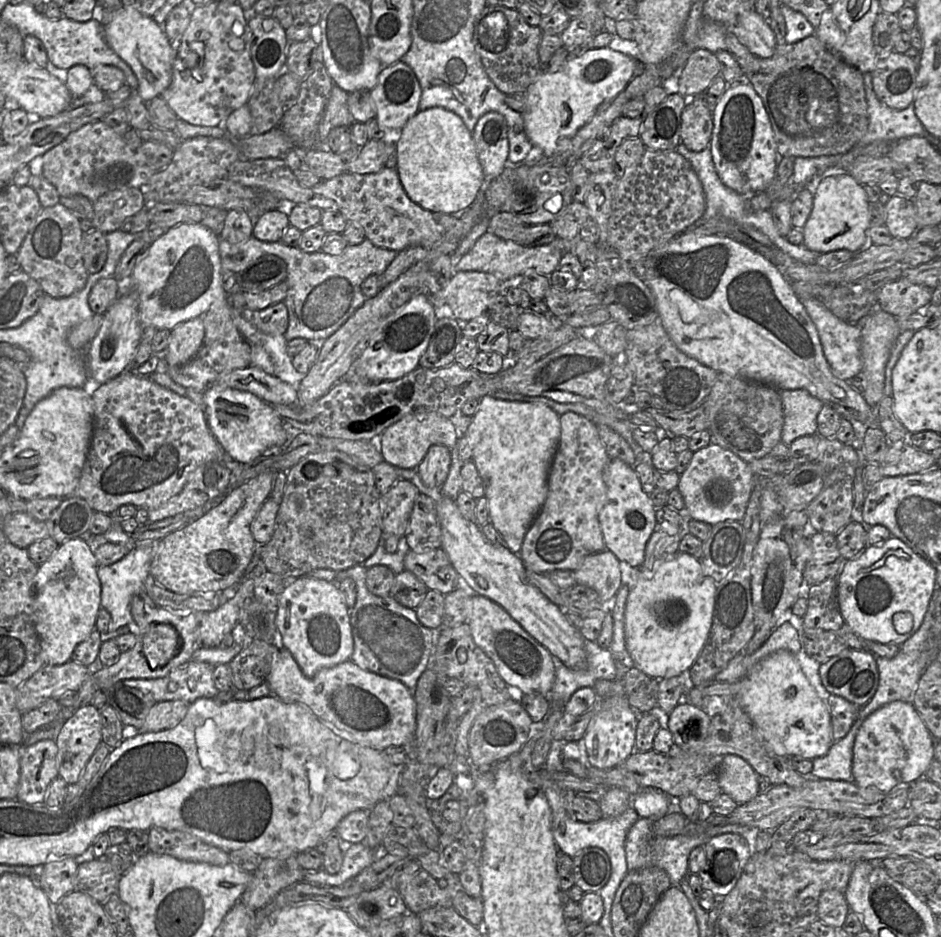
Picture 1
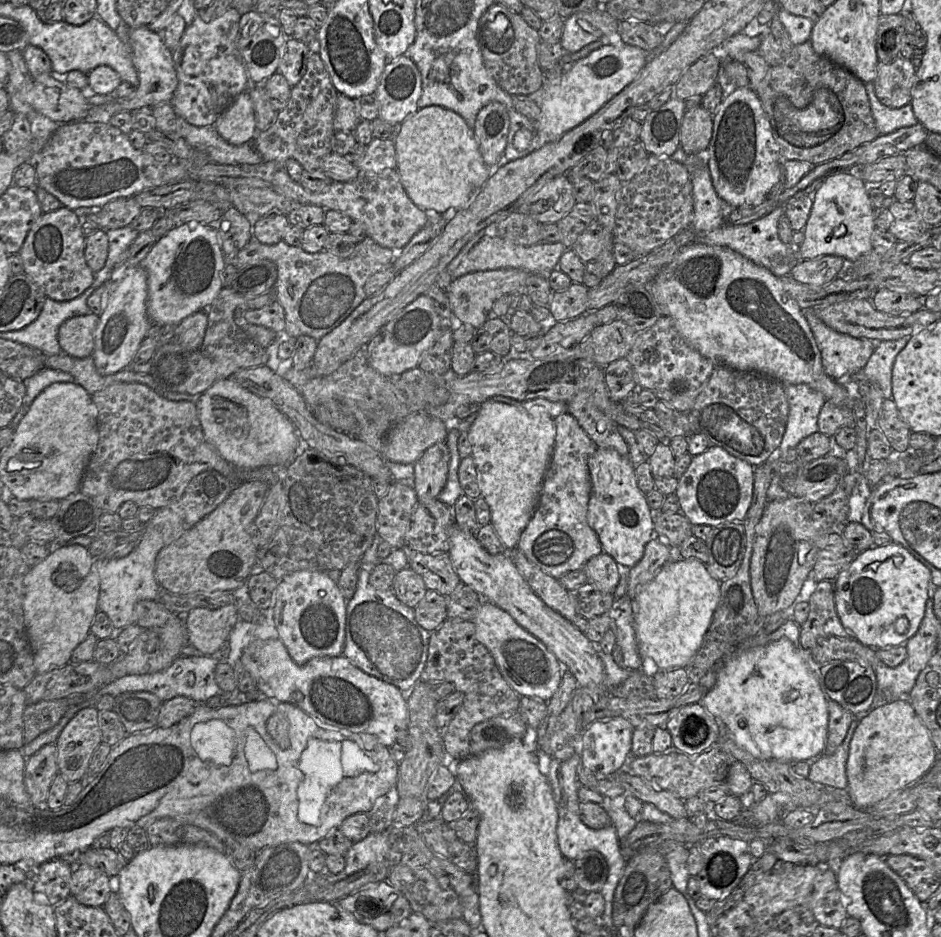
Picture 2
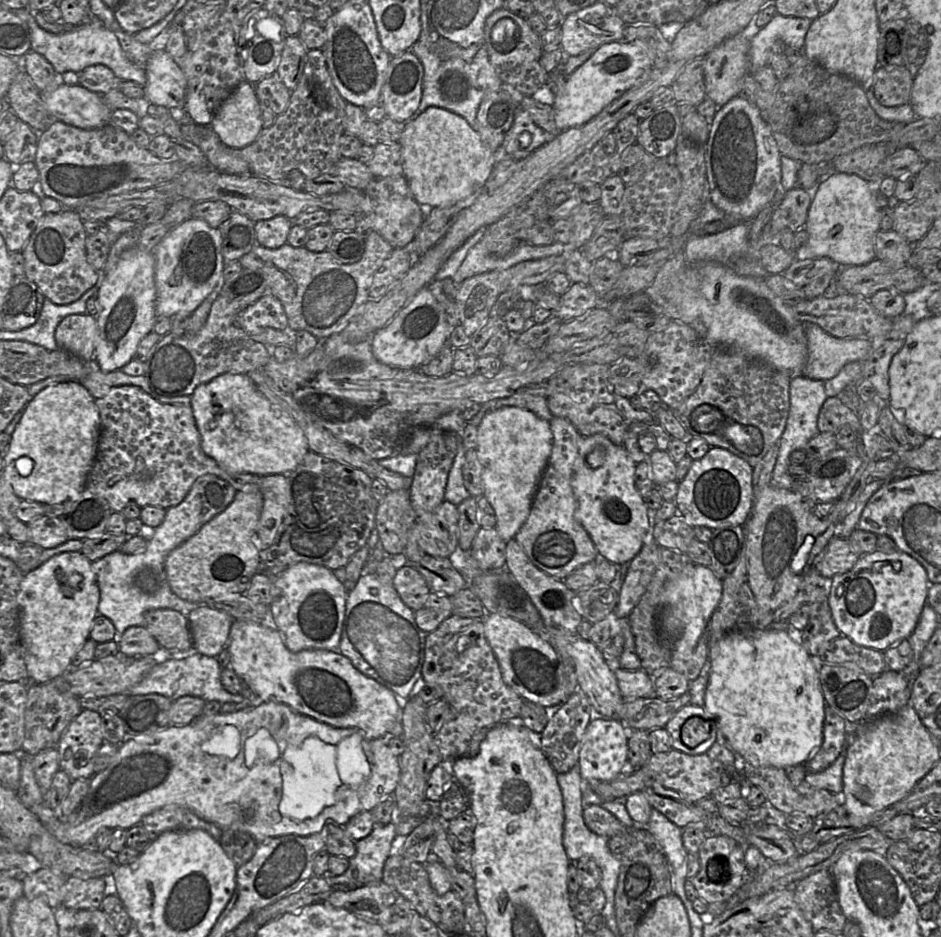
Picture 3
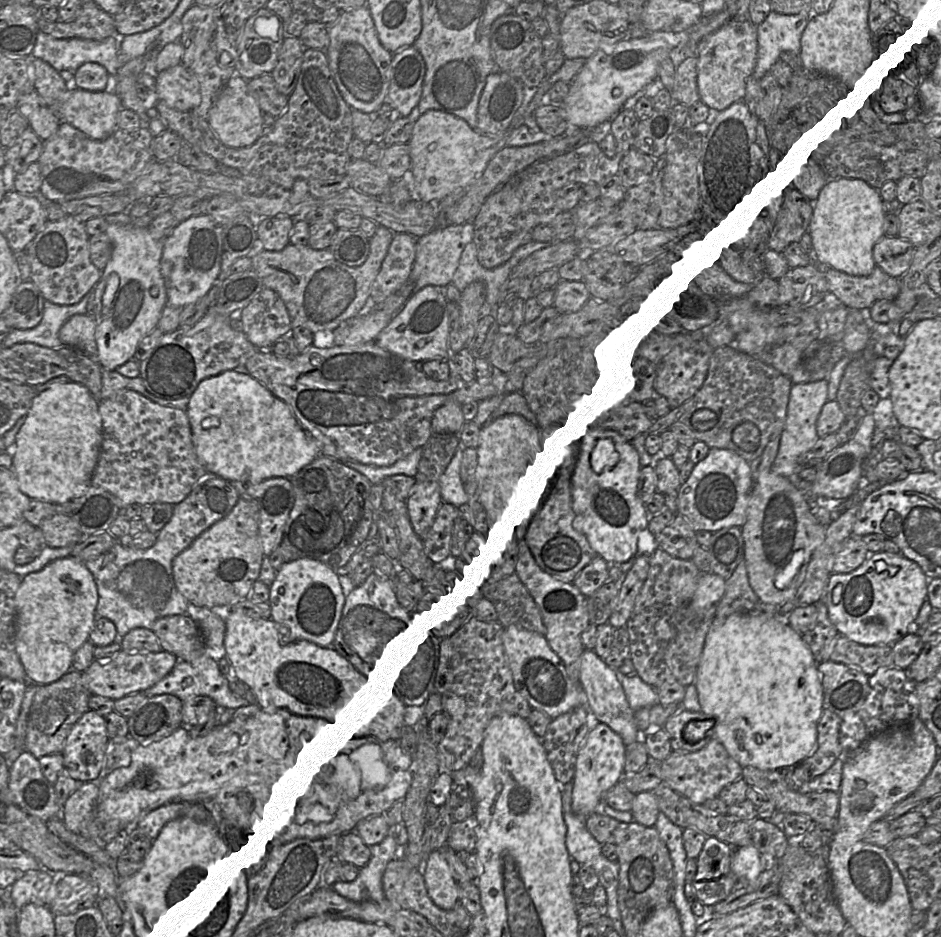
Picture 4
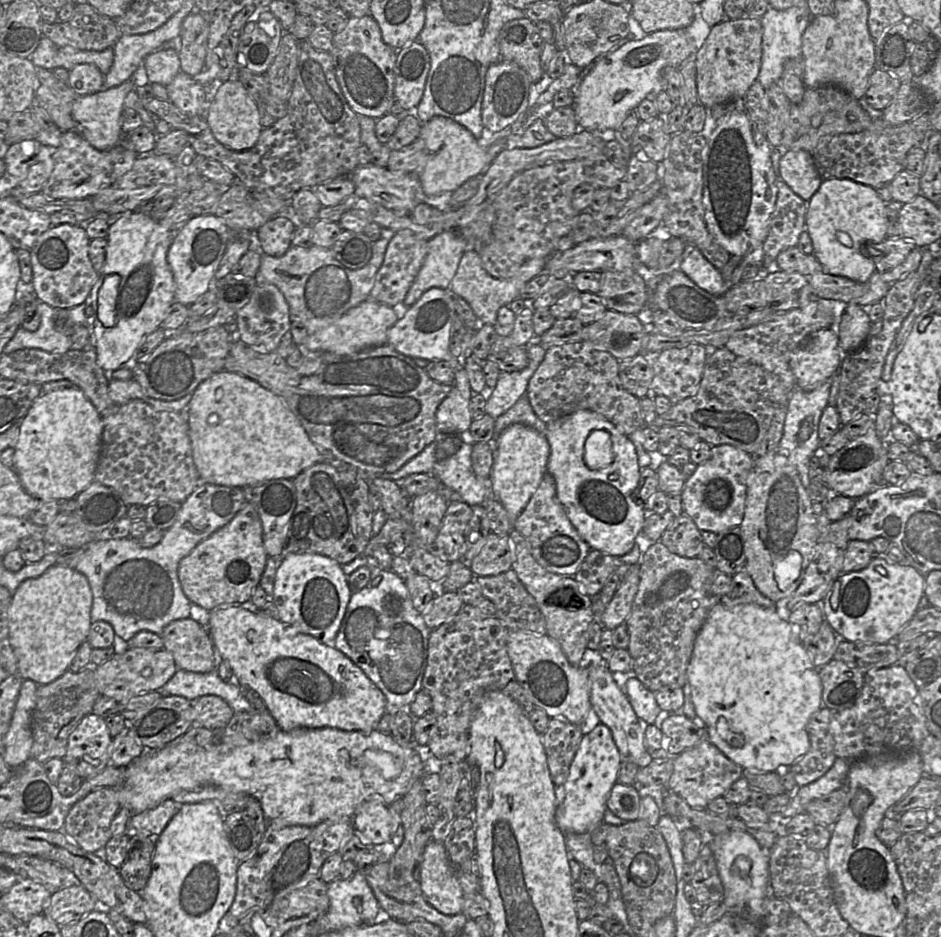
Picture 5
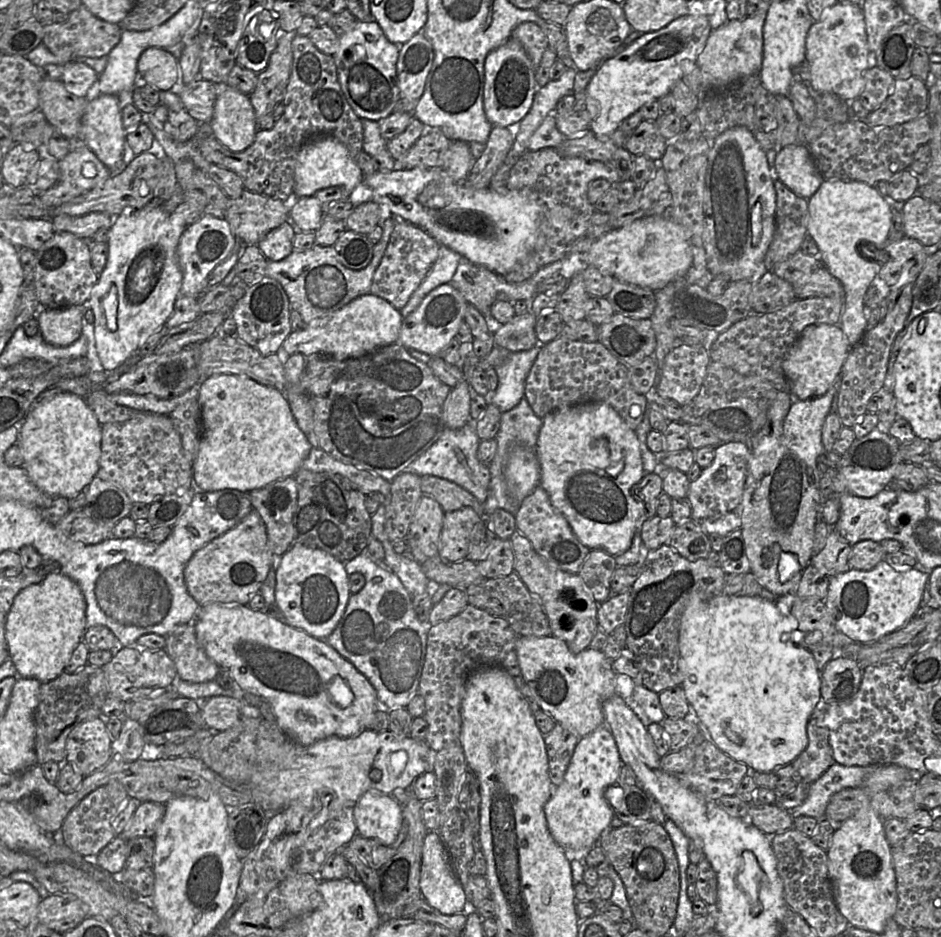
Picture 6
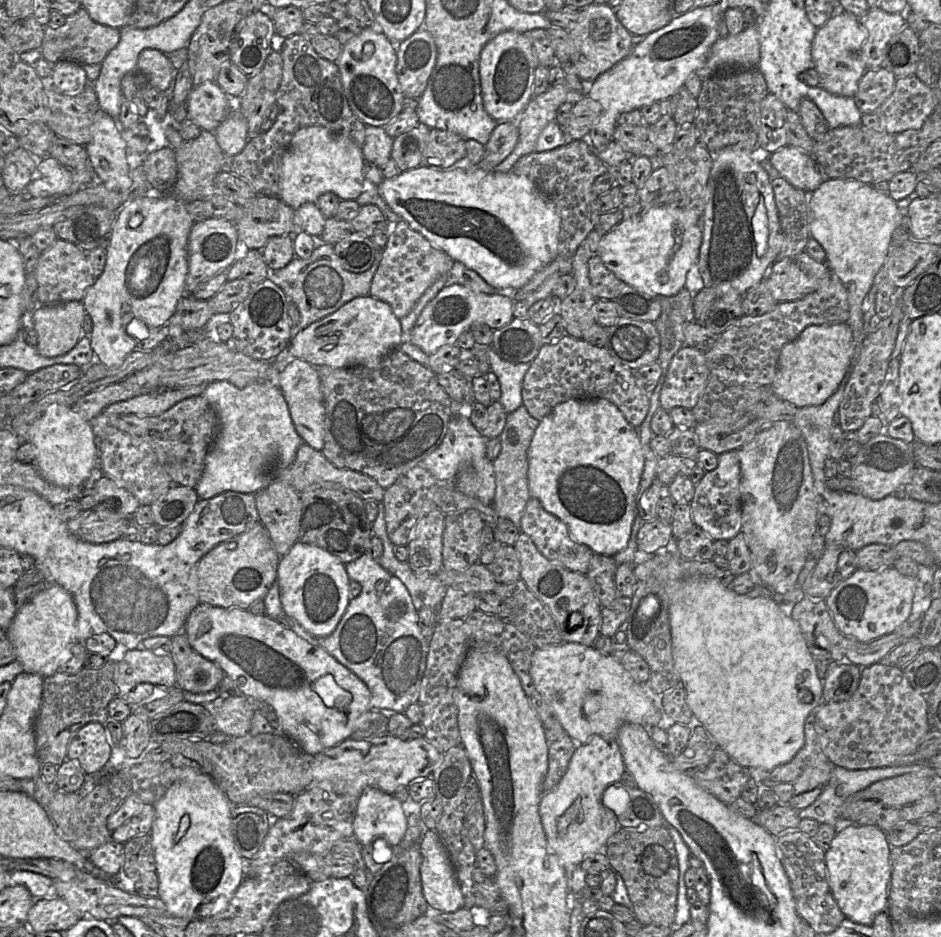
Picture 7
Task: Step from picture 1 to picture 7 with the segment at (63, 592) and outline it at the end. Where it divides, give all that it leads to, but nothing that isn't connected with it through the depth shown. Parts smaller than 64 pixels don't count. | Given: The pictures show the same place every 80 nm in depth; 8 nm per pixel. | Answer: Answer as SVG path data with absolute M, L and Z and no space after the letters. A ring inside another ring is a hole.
M49 584L25 602L6 629L6 636L13 645L25 672L45 678L54 675L68 659L70 646L76 642L77 607L72 595L59 584Z

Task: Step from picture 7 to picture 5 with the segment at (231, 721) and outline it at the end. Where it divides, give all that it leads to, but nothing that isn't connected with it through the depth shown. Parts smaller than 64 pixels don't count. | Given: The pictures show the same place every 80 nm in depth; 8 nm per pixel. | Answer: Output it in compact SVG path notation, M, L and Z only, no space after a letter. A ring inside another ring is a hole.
M204 695L192 703L193 726L207 729L225 728L234 711L224 699L216 695Z

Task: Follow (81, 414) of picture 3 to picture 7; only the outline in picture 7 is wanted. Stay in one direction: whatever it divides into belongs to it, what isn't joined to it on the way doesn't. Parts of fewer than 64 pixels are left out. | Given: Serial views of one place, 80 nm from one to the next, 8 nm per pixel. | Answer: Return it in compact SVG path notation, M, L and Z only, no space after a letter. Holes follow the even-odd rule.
M51 404L29 430L29 441L35 449L34 465L49 482L60 487L82 485L98 465L98 448L89 421L71 407Z

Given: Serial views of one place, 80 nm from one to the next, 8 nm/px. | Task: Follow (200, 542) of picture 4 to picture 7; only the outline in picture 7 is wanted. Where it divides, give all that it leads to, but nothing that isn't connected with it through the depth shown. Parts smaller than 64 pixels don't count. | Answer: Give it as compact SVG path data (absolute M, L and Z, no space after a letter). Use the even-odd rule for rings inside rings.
M256 522L244 533L217 544L198 561L195 571L199 601L248 610L255 601L264 599L277 579L280 557L264 525Z

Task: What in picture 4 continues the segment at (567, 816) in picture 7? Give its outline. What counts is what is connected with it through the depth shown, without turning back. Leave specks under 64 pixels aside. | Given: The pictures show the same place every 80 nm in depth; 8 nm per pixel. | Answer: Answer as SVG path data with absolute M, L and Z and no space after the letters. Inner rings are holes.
M588 713L587 727L588 733L576 757L571 804L572 811L585 818L597 811L602 802L603 794L622 779L625 762L625 744L619 734L605 723L596 720L592 713Z

